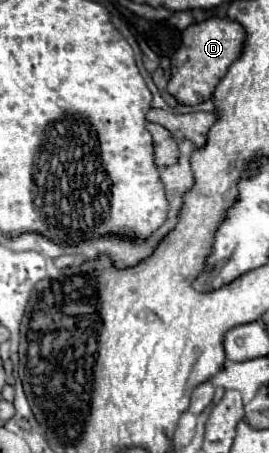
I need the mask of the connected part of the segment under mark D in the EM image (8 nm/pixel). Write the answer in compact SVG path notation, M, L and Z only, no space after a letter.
M207 18L203 22L191 24L183 30L183 40L179 50L171 56L171 80L167 92L173 94L181 104L195 106L213 96L215 86L227 74L227 68L241 56L245 44L245 30L235 20Z

